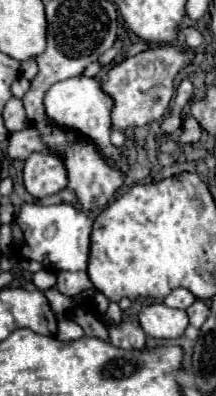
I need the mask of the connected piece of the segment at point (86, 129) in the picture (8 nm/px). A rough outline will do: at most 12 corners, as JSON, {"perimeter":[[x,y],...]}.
{"perimeter":[[75,76],[45,92],[45,114],[87,134],[121,170],[111,144],[111,98]]}

